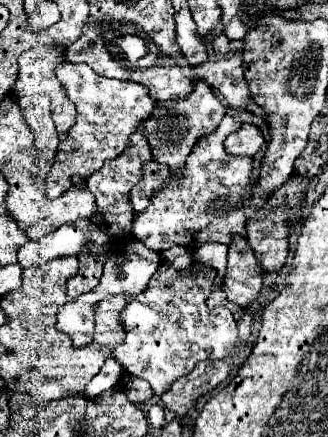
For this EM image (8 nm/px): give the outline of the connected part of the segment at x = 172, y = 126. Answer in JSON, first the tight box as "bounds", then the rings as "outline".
{"bounds":[147,82,227,170],"outline":[[[197,82],[193,92],[185,100],[169,102],[167,106],[163,104],[163,108],[167,110],[157,110],[157,114],[153,114],[153,118],[149,118],[147,122],[147,134],[149,144],[153,148],[153,158],[167,164],[171,170],[181,170],[193,144],[201,136],[213,132],[215,126],[221,122],[221,118],[227,114],[227,110],[205,82]]]}

